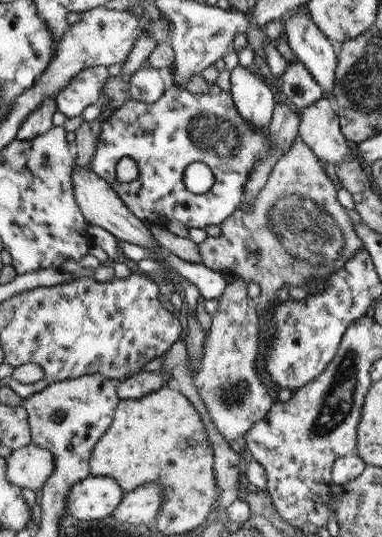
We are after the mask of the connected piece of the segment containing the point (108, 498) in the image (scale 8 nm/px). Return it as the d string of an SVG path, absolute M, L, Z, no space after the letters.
M91 475L71 489L66 513L81 521L103 519L114 514L124 495L118 480Z

